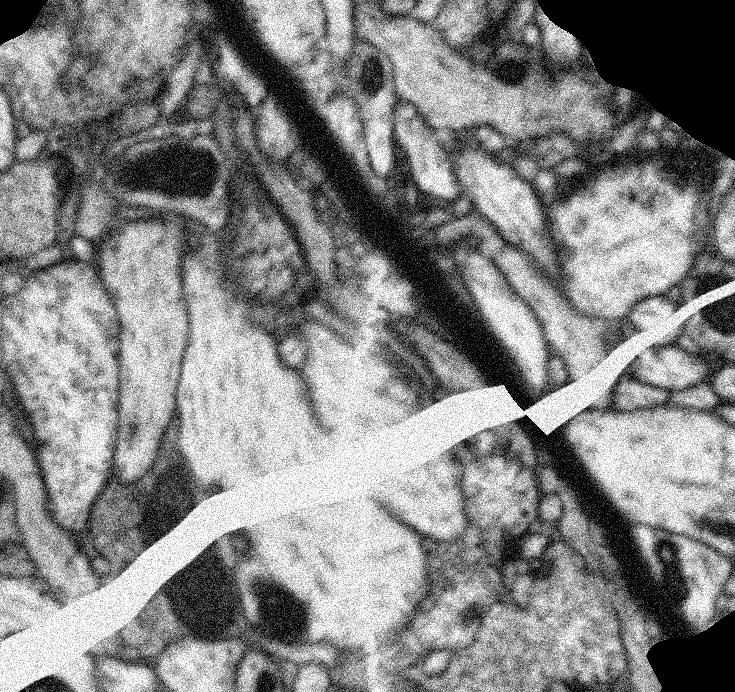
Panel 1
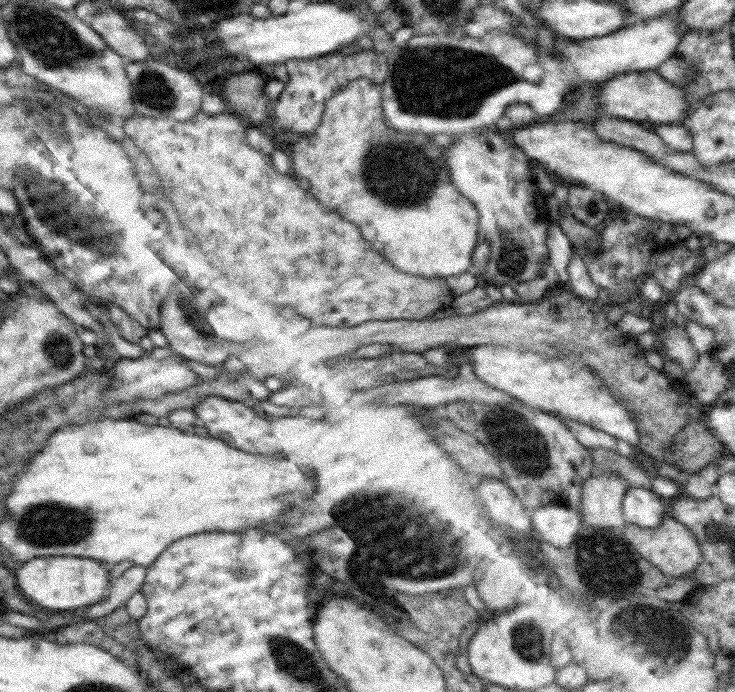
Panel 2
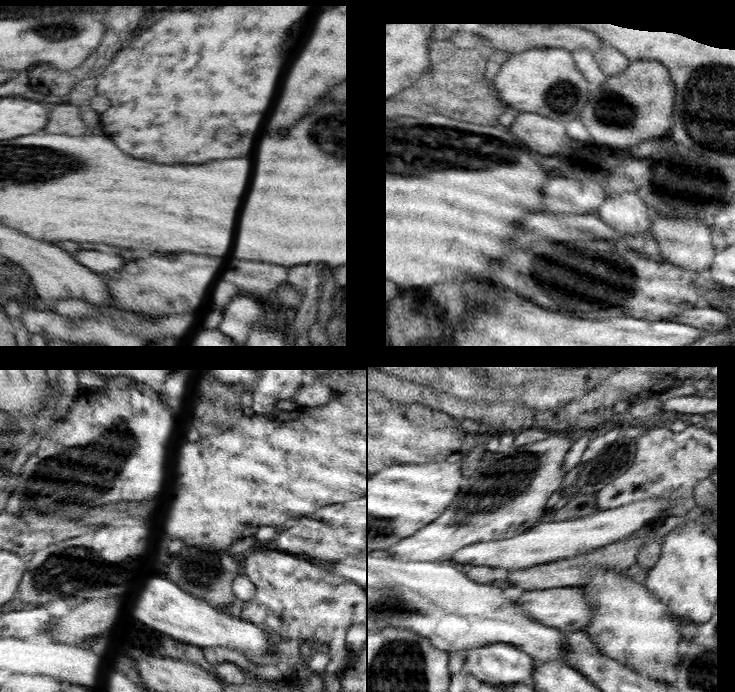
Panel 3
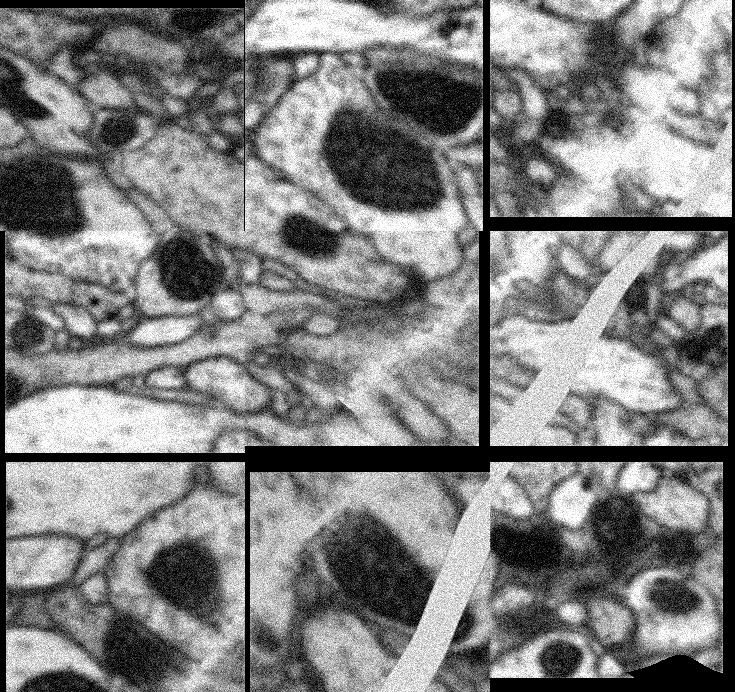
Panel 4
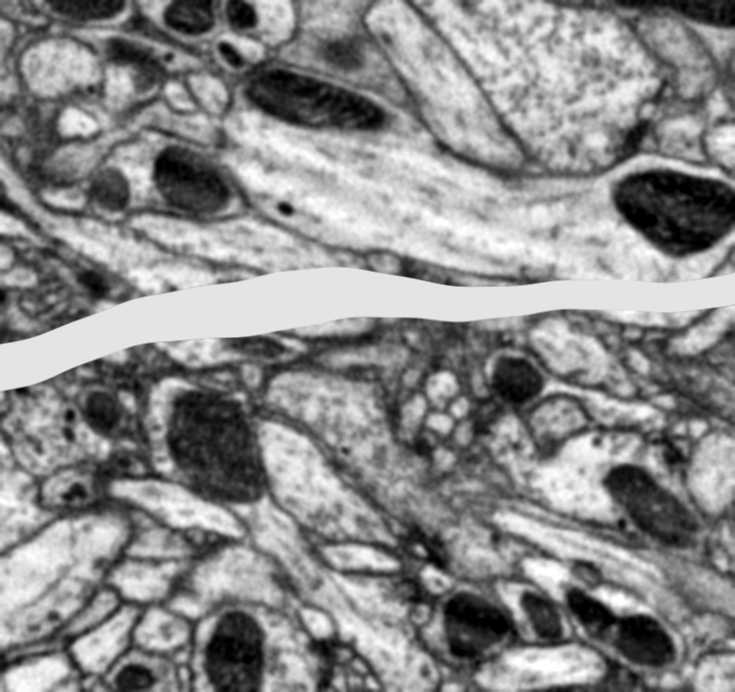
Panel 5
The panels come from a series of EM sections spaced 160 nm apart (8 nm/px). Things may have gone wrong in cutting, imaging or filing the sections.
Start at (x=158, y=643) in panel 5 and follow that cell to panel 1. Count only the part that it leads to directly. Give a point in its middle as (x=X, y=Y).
(x=654, y=317)

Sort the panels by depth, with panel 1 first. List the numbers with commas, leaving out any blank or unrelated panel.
1, 5, 3, 2, 4

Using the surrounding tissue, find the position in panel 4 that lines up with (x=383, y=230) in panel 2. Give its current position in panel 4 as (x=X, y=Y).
(x=364, y=222)

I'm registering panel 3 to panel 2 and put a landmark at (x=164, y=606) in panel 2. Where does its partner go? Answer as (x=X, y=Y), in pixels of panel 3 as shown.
(x=133, y=104)

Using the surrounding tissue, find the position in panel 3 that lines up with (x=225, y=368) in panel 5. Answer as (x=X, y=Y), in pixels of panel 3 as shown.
(x=510, y=421)

